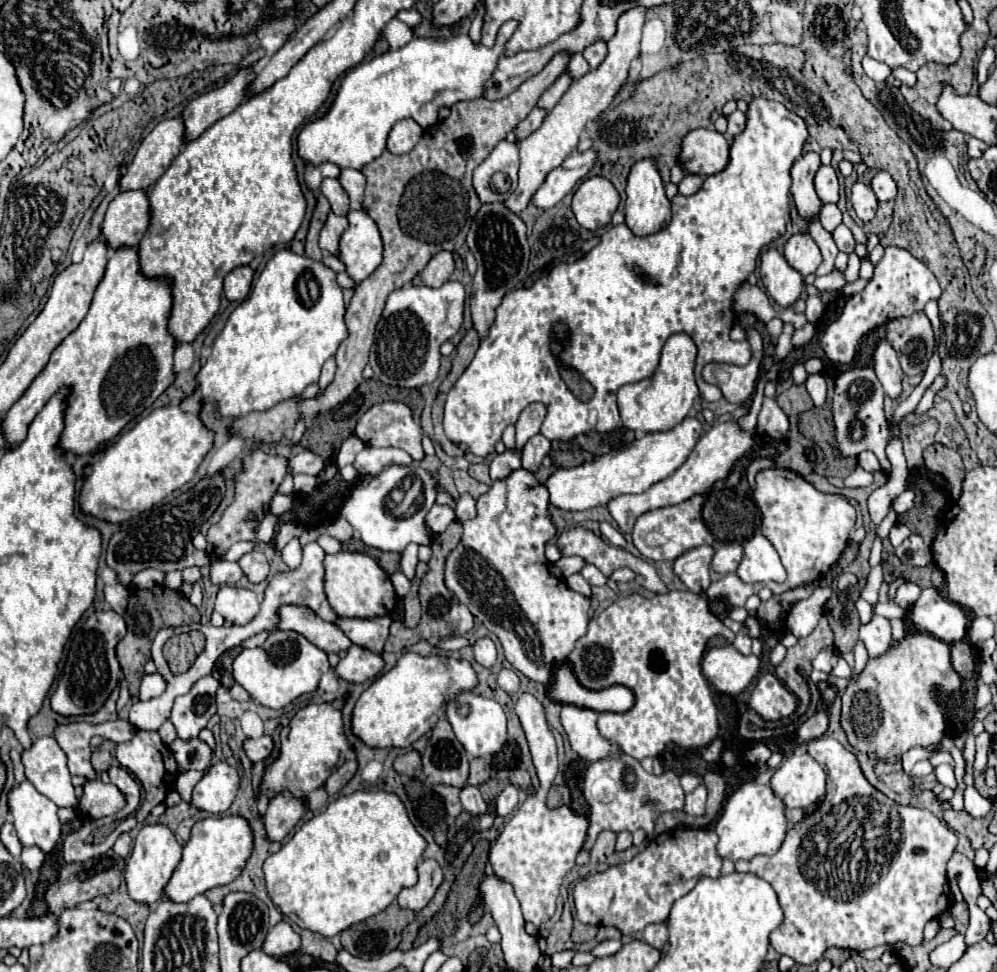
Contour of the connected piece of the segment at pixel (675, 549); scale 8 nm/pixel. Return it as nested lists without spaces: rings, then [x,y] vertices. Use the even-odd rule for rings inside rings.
[[[695,495],[689,501],[683,501],[679,505],[661,507],[661,509],[643,513],[641,517],[637,517],[633,527],[633,545],[641,551],[643,557],[653,561],[675,561],[679,555],[687,553],[693,547],[711,545],[713,535],[703,523],[701,507],[703,507],[703,497]]]

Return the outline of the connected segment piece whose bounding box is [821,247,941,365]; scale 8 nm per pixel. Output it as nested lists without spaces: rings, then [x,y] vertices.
[[[887,247],[883,259],[879,261],[879,265],[875,267],[875,275],[871,279],[871,283],[857,295],[853,295],[841,317],[835,319],[823,333],[821,337],[821,347],[825,351],[825,355],[833,361],[833,363],[845,363],[849,365],[857,351],[859,351],[859,343],[861,339],[873,331],[875,327],[881,327],[891,319],[897,317],[909,317],[915,311],[923,311],[925,303],[931,299],[939,299],[941,297],[941,287],[935,279],[935,275],[929,271],[929,267],[915,259],[909,251],[899,249],[899,247]]]

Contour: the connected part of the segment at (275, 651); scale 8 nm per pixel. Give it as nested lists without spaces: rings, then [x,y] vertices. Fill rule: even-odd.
[[[281,629],[269,633],[267,641],[261,647],[243,649],[232,664],[235,681],[251,695],[253,701],[271,709],[283,709],[299,695],[315,691],[321,675],[329,669],[331,667],[325,651],[309,643],[301,633]]]

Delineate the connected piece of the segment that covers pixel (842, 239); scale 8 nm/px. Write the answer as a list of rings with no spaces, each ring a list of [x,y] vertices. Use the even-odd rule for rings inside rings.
[[[839,225],[833,235],[835,235],[835,241],[837,241],[839,251],[843,251],[843,253],[847,253],[847,255],[855,251],[855,245],[857,245],[857,243],[855,243],[851,231],[849,231],[845,225]]]

